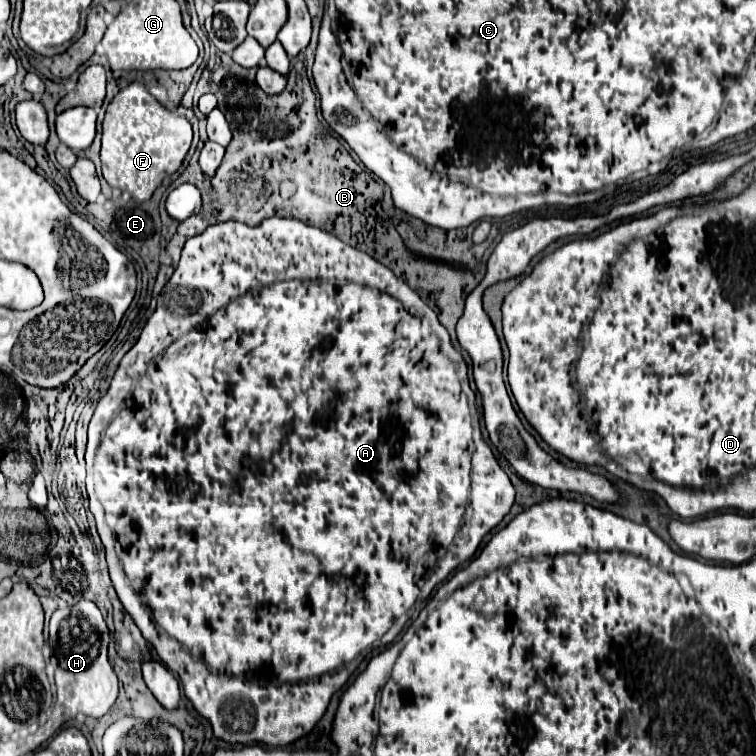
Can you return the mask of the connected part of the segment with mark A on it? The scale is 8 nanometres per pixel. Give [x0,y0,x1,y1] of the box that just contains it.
[84,217,514,747]

